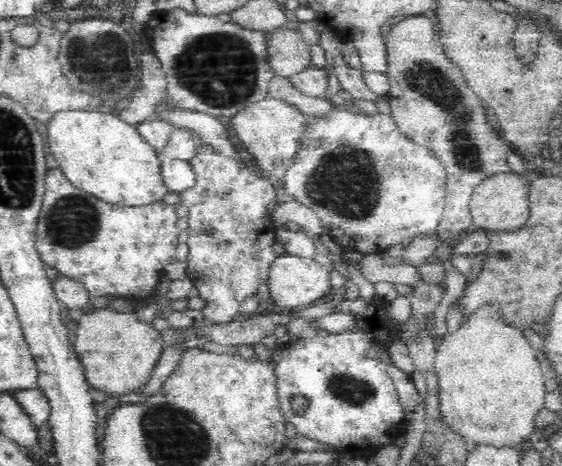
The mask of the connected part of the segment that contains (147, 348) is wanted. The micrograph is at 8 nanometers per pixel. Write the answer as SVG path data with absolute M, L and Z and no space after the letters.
M97 308L91 313L80 314L77 318L73 345L85 366L87 381L95 389L106 393L108 399L140 391L141 387L151 379L164 350L161 332L157 331L153 324L140 320L136 311L124 313L110 308Z

